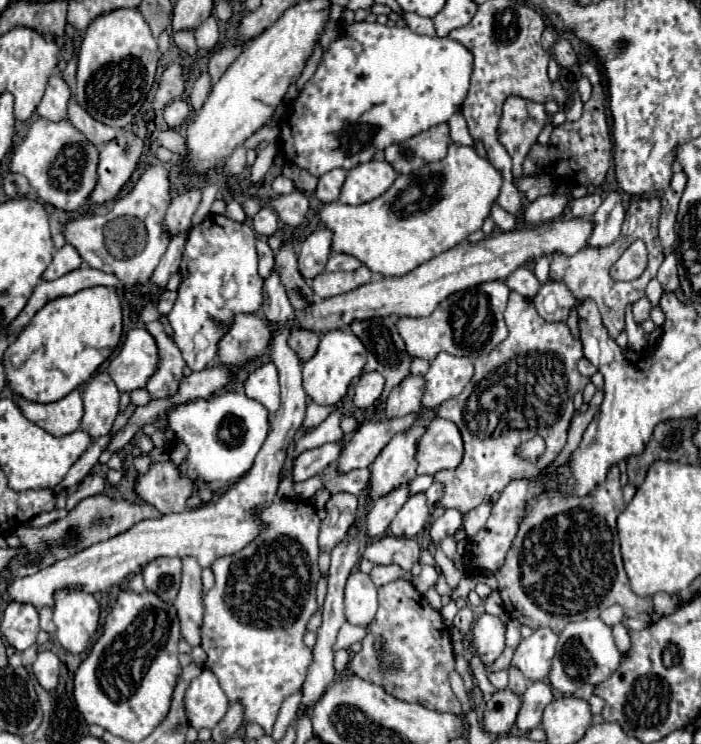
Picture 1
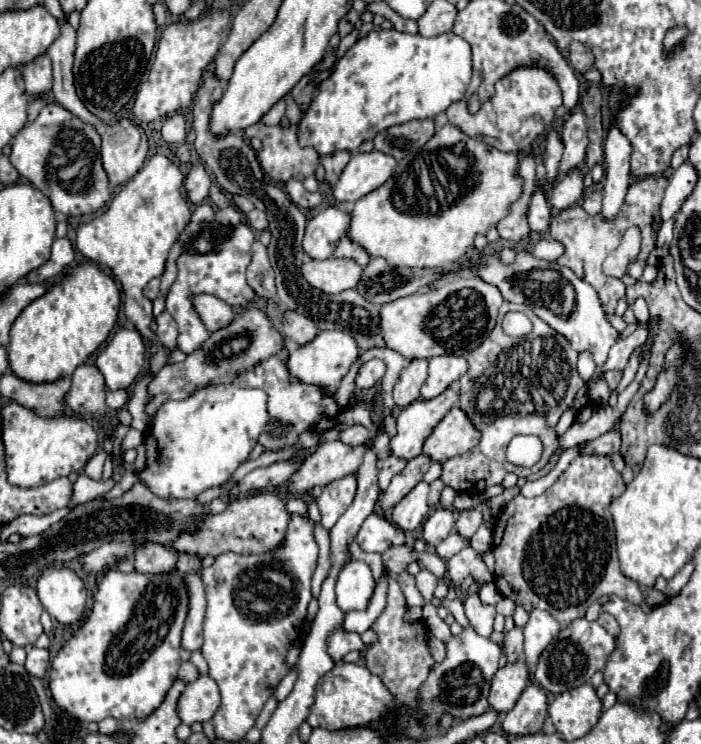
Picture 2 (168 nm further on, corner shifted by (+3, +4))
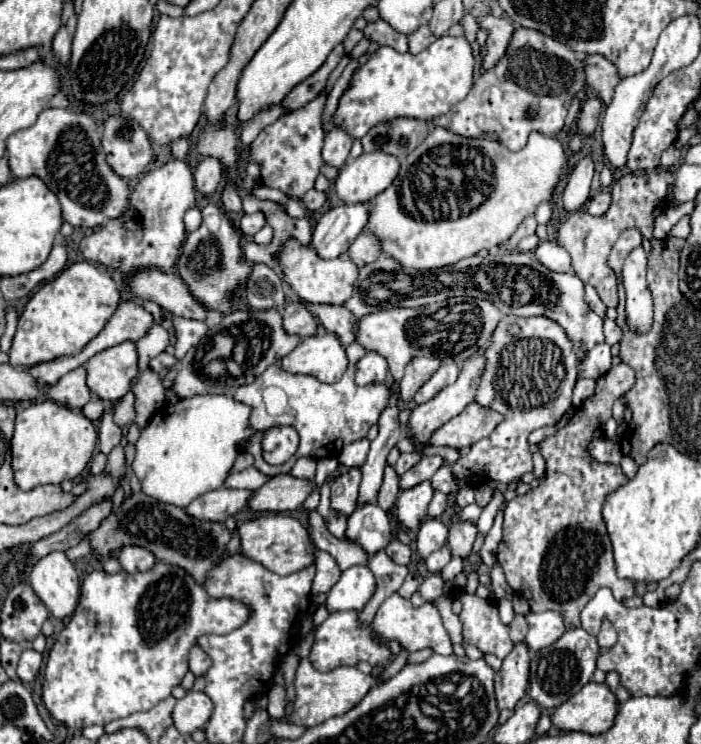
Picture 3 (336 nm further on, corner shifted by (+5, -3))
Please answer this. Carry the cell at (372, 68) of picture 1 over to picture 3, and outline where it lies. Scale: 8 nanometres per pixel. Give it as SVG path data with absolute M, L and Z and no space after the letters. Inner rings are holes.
M444 35L420 55L402 55L392 47L380 47L366 61L366 65L362 65L354 73L350 89L342 95L340 105L334 113L334 125L346 129L352 137L360 139L376 123L396 117L430 121L450 111L452 105L468 95L468 91L472 89L472 73L474 55L466 37Z

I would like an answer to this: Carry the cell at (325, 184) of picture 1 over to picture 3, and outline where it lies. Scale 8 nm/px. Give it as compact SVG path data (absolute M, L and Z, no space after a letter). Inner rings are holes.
M334 127L330 133L324 135L324 147L322 147L324 161L332 167L342 167L350 155L352 141L354 139L342 127Z

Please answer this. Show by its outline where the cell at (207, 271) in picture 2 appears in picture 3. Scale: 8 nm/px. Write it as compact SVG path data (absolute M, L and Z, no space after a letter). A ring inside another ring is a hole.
M174 317L172 319L174 323L174 329L178 333L176 337L176 359L180 361L188 351L190 347L196 347L200 343L200 339L208 333L208 327L204 321L196 321L196 319L184 319L184 317Z

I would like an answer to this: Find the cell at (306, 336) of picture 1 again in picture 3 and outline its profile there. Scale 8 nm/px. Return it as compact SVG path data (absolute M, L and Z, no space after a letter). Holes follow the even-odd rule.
M292 301L284 307L282 311L284 315L284 329L288 333L296 333L302 337L310 337L316 335L318 329L318 321L316 317L306 309L306 305L302 301Z

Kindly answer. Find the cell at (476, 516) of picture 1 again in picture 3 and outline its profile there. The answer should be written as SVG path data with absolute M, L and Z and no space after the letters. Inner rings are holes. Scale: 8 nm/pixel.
M458 521L448 525L448 549L454 557L468 557L472 553L472 545L476 539L476 525L474 523L466 523L466 521Z

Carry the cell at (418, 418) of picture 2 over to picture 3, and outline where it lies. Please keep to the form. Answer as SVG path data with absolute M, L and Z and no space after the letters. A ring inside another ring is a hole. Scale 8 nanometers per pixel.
M480 349L476 355L472 355L468 361L464 361L458 379L456 379L452 385L444 387L434 399L430 399L430 401L426 401L426 403L414 407L412 417L410 417L410 421L408 421L408 425L412 427L412 435L410 435L412 441L416 441L416 443L426 443L426 441L430 439L430 435L434 433L434 429L438 429L440 425L444 425L444 423L450 421L452 417L460 415L460 413L464 411L464 407L474 401L476 389L478 389L478 385L480 385L480 377L482 377L484 365L486 365L486 355L484 355L484 351L486 351L486 349Z

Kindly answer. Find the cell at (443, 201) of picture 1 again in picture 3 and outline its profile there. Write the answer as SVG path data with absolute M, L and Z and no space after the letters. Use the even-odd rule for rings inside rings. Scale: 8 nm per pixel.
M434 127L404 159L394 183L372 201L368 229L378 235L382 251L398 259L404 267L446 267L464 257L476 255L480 249L492 249L506 243L518 225L536 213L540 203L552 199L552 193L564 175L566 161L566 149L562 143L536 131L520 151L510 151L496 139L466 139L448 129Z

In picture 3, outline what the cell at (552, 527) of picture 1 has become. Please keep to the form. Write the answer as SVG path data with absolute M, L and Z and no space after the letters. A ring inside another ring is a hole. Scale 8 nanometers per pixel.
M624 363L614 365L606 375L602 375L596 381L598 385L596 393L576 409L570 421L554 435L538 443L538 451L546 459L546 471L548 471L546 479L536 489L530 489L526 495L514 497L504 509L504 537L498 547L498 563L504 569L506 581L516 593L522 593L528 599L532 611L546 611L546 609L560 611L568 629L580 625L582 609L600 587L610 587L618 601L634 595L634 581L620 579L616 575L612 545L606 533L606 525L602 521L602 505L606 501L606 495L618 489L620 485L624 485L628 477L622 473L620 465L598 463L588 453L590 441L602 435L600 433L604 429L602 423L612 417L614 401L618 401L624 393L628 393L634 387L634 381L636 381L634 371Z

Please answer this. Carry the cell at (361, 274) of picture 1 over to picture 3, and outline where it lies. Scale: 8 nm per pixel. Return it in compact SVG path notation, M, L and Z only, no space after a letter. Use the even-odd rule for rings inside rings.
M288 239L282 243L278 263L278 271L282 273L284 283L300 301L306 303L344 305L352 297L354 281L358 279L358 267L346 253L336 259L322 259L310 245L300 245L296 239Z

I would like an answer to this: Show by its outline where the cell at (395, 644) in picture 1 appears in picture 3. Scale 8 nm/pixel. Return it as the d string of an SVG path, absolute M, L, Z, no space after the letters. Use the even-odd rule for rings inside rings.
M328 483L322 485L320 489L320 505L316 511L326 519L328 531L332 535L346 535L346 517L330 507L330 485Z

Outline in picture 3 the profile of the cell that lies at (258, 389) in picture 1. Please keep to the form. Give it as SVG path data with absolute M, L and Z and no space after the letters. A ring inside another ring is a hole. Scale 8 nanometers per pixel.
M350 343L346 347L346 357L348 357L348 369L344 373L344 377L332 385L328 383L322 383L318 381L316 377L312 375L292 375L292 373L286 373L282 367L278 365L270 365L254 383L250 385L242 385L236 389L234 393L234 399L244 403L244 405L250 405L252 407L252 415L250 415L250 427L254 429L254 435L252 439L248 441L242 441L240 443L240 451L248 451L252 457L254 457L254 467L264 473L264 475L278 475L278 473L288 473L294 465L296 459L300 457L312 457L312 459L328 459L328 457L338 457L342 447L346 443L354 443L358 439L364 439L368 429L378 421L378 415L382 411L382 407L386 407L388 403L388 395L390 395L390 389L384 385L384 383L370 383L370 385L356 385L354 383L354 373L356 373L356 361L366 353L364 347L360 347L358 343ZM270 385L276 385L276 387L282 387L288 395L288 409L284 415L278 415L278 417L270 417L262 405L262 389L264 387L270 387ZM282 425L288 425L288 427L294 427L300 435L300 447L296 451L296 455L286 461L284 465L280 467L274 467L274 465L268 465L264 459L262 459L262 439L264 439L264 433L272 427L282 427Z

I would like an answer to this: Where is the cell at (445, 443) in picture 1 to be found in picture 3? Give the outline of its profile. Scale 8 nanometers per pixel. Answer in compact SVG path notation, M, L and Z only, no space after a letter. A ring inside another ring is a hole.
M470 403L460 415L452 417L432 433L430 445L446 445L454 449L470 447L490 435L502 419L504 417L500 413L478 403Z

